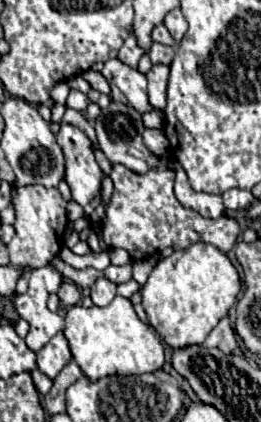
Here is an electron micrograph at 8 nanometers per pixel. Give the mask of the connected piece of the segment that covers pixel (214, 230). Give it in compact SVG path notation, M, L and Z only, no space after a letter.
M113 164L109 176L115 190L107 202L101 222L101 232L107 248L123 248L133 260L155 256L167 246L175 250L187 248L193 242L213 244L221 252L229 252L233 248L239 236L239 224L227 216L223 216L221 222L213 222L209 218L203 218L195 210L181 206L173 194L175 172L153 168L147 174L137 174L125 166Z

